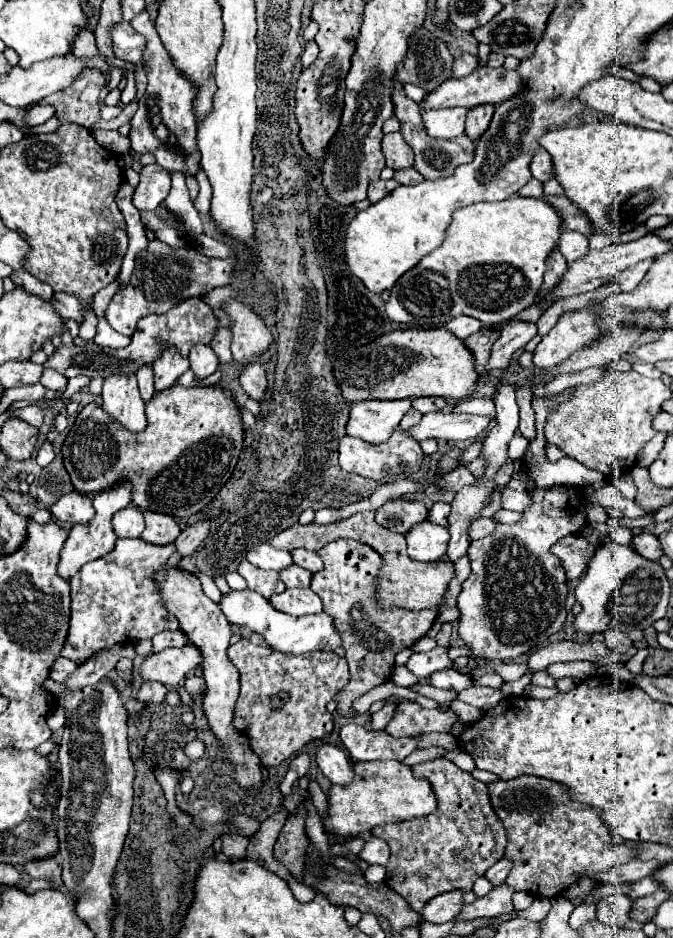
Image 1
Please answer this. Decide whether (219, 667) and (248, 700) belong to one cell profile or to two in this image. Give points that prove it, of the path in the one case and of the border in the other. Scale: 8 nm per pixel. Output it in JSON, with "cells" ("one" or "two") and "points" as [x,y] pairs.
{"cells":"two","points":[[231,646],[228,648],[227,655],[230,662],[234,663],[234,666],[238,669],[240,685],[233,723],[246,738]]}

